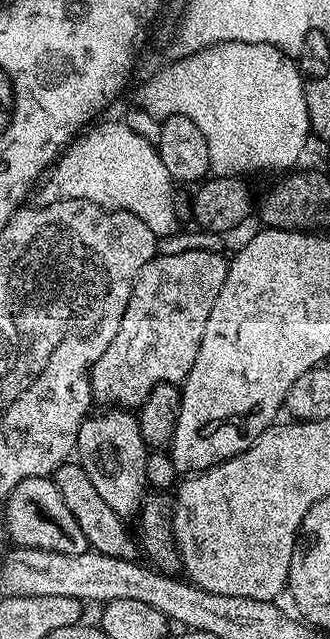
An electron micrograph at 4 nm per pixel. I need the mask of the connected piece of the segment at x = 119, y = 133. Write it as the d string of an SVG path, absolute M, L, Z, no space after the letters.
M103 123L96 125L101 127L93 126L85 130L47 172L46 182L43 184L44 191L48 194L47 202L56 205L61 201L83 201L114 211L129 211L157 237L170 234L176 227L176 199L172 196L174 181L170 173L166 173L166 165L162 165L157 144L153 140L151 143L146 136L139 135L134 128L127 127L124 123Z

